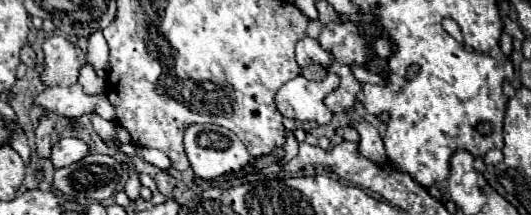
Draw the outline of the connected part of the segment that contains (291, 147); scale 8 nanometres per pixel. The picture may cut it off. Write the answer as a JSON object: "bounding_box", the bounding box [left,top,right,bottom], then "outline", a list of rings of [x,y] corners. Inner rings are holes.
{"bounding_box":[279,131,297,166],"outline":[[[287,131],[287,133],[285,133],[285,156],[279,161],[279,164],[281,166],[285,165],[287,161],[291,161],[295,155],[297,155],[297,139],[295,139],[295,135],[293,135],[291,131]]]}

